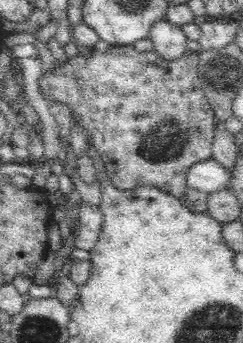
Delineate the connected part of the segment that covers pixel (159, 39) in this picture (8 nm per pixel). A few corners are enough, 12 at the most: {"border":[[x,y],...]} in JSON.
{"border":[[166,19],[152,25],[148,38],[156,54],[175,60],[188,49],[182,26]]}

